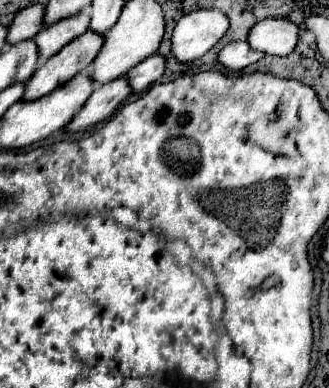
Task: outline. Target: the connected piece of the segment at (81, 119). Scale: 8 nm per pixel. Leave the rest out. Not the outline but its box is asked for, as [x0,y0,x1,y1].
[65,77,131,133]

